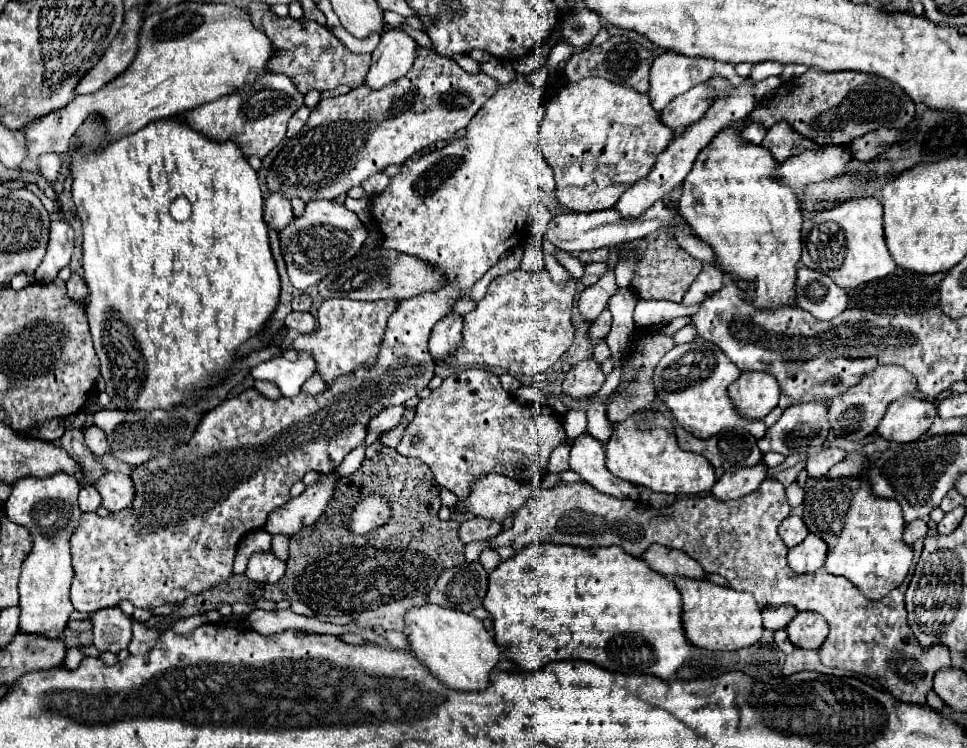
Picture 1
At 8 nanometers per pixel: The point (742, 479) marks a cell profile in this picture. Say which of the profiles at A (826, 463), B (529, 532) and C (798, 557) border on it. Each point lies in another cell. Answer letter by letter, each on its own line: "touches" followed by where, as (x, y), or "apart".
A: apart
B: touches (738, 497)
C: apart

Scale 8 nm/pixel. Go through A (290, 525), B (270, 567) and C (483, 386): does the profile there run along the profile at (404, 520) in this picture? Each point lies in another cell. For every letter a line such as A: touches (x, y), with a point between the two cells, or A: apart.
A: touches (323, 510)
B: touches (267, 582)
C: touches (421, 461)

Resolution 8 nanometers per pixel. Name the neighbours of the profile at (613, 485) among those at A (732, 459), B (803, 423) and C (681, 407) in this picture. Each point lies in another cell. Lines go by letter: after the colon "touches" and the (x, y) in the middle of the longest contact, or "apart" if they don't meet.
A: apart
B: apart
C: apart

